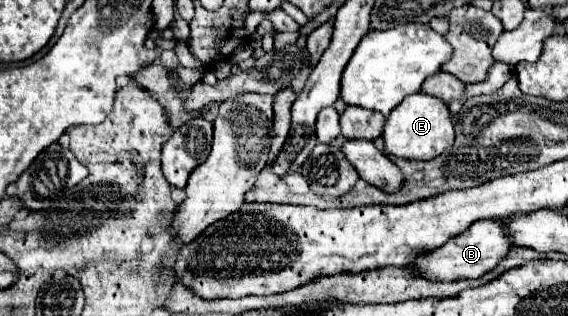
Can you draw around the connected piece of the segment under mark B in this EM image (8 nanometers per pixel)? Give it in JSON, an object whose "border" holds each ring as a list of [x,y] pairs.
{"border":[[[479,220],[473,222],[465,232],[447,240],[441,248],[421,252],[409,266],[415,268],[415,274],[437,280],[437,282],[455,282],[463,278],[481,278],[485,272],[493,270],[509,252],[511,240],[505,232],[507,224],[503,220]]]}

